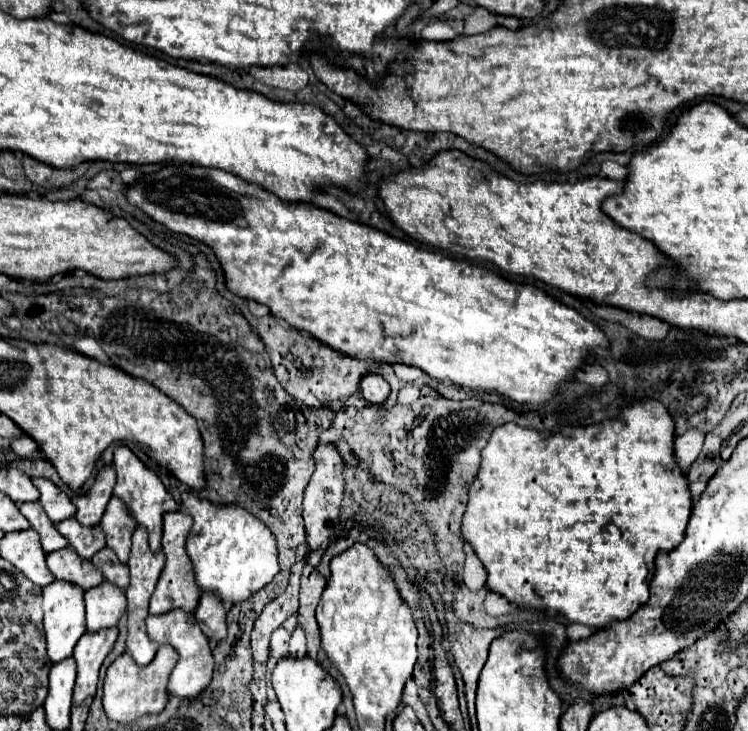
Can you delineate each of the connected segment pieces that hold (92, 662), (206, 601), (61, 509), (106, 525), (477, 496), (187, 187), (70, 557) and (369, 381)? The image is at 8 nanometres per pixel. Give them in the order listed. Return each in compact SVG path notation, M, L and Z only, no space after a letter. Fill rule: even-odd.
M112 627L106 631L98 631L96 635L84 633L80 641L76 643L74 647L74 659L78 665L78 677L76 677L76 687L74 687L76 705L96 695L100 665L104 663L106 655L112 651L116 637L118 637L118 629Z
M202 595L196 609L196 623L212 643L226 639L226 611L216 595Z
M32 479L32 483L40 491L40 505L44 507L52 523L60 523L64 519L74 517L76 507L70 503L68 495L58 489L50 479Z
M116 497L110 499L104 517L100 521L100 527L106 535L106 547L112 549L122 563L126 563L130 553L130 537L132 531L136 529L136 523Z
M638 401L626 407L616 419L602 421L600 425L565 425L562 433L553 435L549 431L538 432L524 429L514 423L506 423L494 429L488 445L482 449L482 465L476 479L470 485L470 499L466 513L462 517L462 535L466 543L472 545L476 557L488 571L486 587L492 593L506 597L520 609L552 609L566 617L570 623L582 623L592 631L610 625L612 621L622 621L638 607L648 601L648 563L654 563L658 549L674 549L682 543L684 531L692 511L692 499L688 491L688 481L674 461L674 421L660 401Z
M168 165L156 173L142 175L138 179L138 183L128 187L126 199L132 205L140 207L154 221L168 227L170 231L190 235L192 239L198 239L198 241L204 241L206 245L210 245L222 263L222 269L226 273L226 285L234 295L264 303L266 307L270 307L274 317L288 321L288 325L298 329L298 331L308 331L320 343L334 347L334 351L338 351L342 355L350 355L350 357L366 359L366 361L374 361L374 363L380 361L380 363L388 363L388 365L396 365L396 363L410 365L410 367L414 365L414 367L422 369L426 375L430 375L432 379L452 381L454 385L468 387L468 389L480 389L486 393L500 393L500 395L504 395L516 403L538 409L538 407L546 405L548 401L552 401L552 395L558 395L562 383L572 381L576 377L576 373L588 363L590 353L594 353L596 349L608 349L610 347L610 339L606 337L606 333L596 323L582 317L578 311L558 303L554 297L550 297L546 291L542 291L536 285L514 283L514 281L508 281L508 279L504 279L504 277L500 277L488 269L470 265L468 261L458 261L458 259L452 259L448 255L442 255L440 251L418 249L412 243L406 243L398 237L392 237L392 235L378 231L378 229L372 229L368 225L348 221L344 217L334 215L332 211L318 209L312 203L286 203L286 201L278 199L278 195L272 195L272 191L266 191L264 187L258 187L254 183L246 183L246 179L238 179L238 175L230 175L228 171L218 171L214 167L198 167L198 165Z
M70 547L46 555L46 563L48 563L50 573L56 579L74 583L84 591L88 591L104 581L102 575L92 567L92 563L80 559Z
M370 373L370 375L362 377L362 381L360 381L360 393L364 395L366 401L380 405L390 395L390 385L380 375Z

